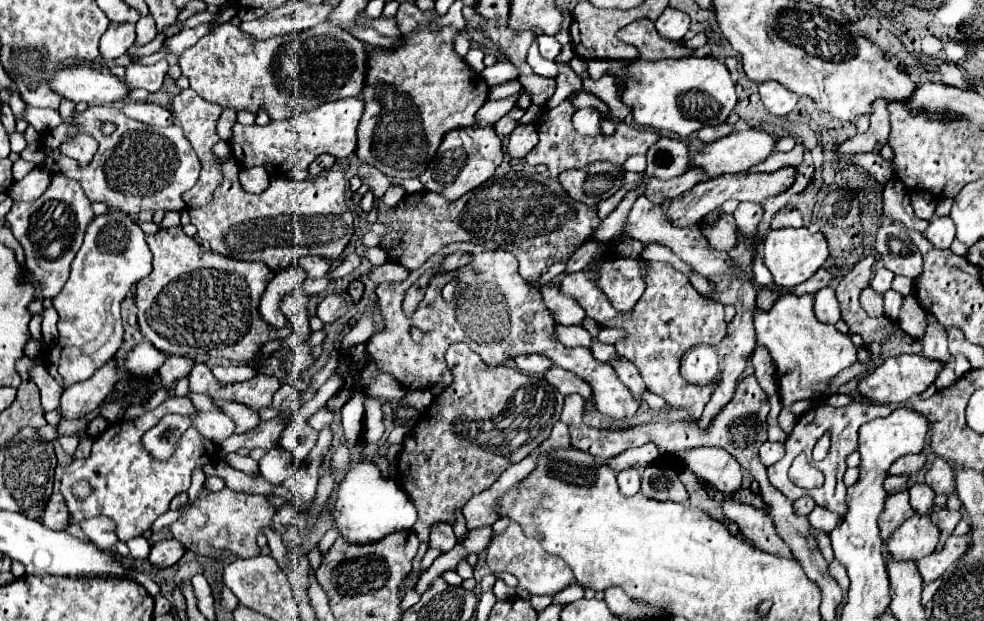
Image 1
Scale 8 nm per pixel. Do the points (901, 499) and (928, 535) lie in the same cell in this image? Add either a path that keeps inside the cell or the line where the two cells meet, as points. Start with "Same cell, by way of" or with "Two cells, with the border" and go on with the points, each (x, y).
Two cells, with the border (884, 543), (906, 519), (913, 517), (917, 512)

